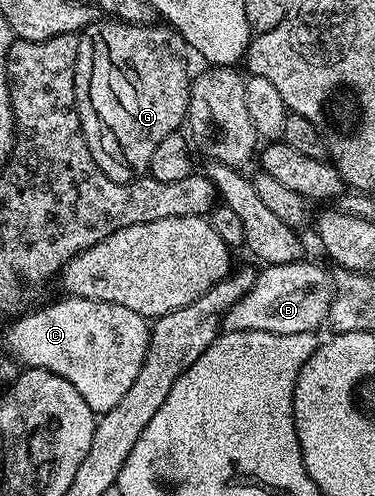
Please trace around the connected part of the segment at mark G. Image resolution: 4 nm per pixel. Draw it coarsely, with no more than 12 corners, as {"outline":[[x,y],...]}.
{"outline":[[169,25],[78,35],[82,135],[112,181],[150,170],[187,122],[192,71]]}

